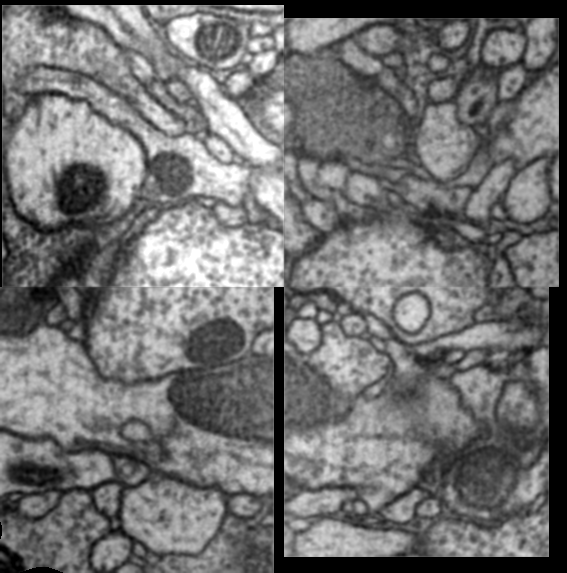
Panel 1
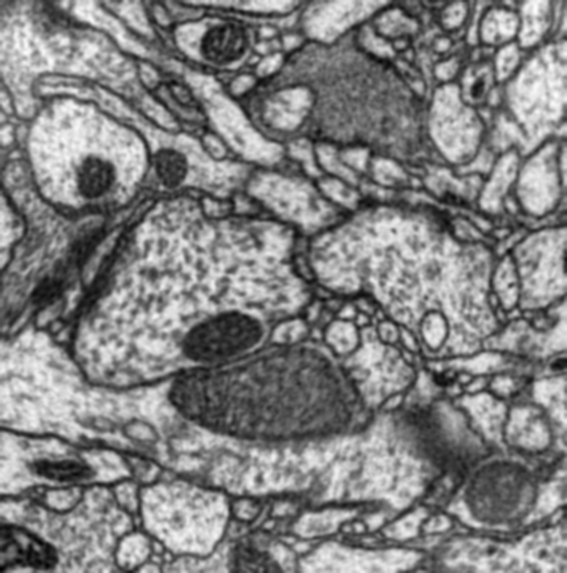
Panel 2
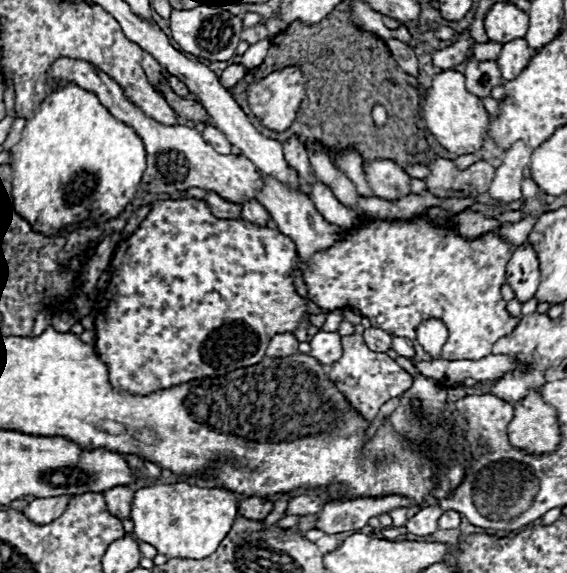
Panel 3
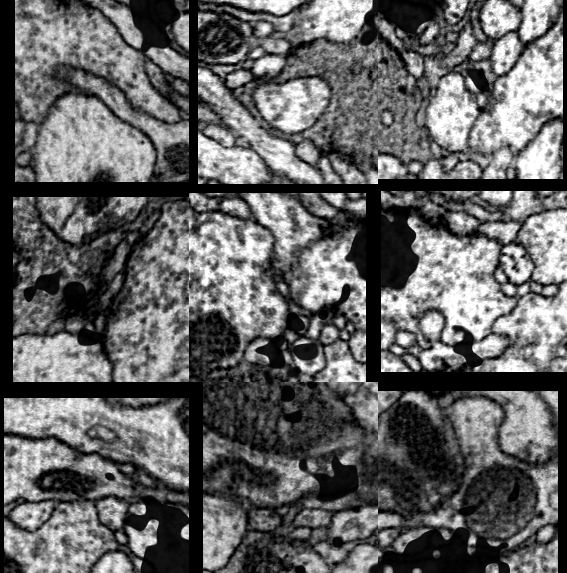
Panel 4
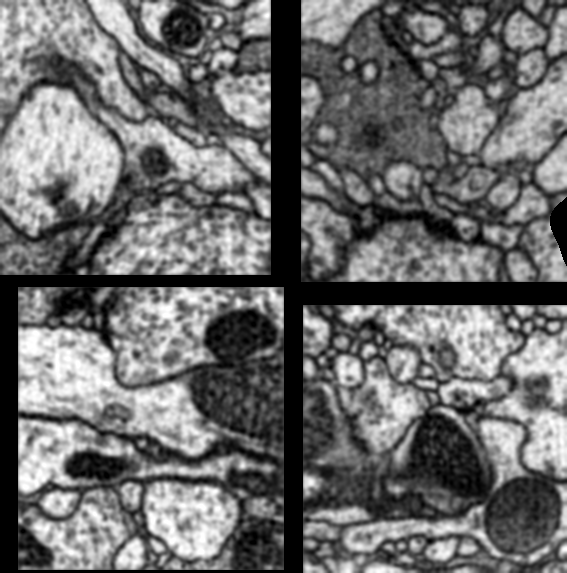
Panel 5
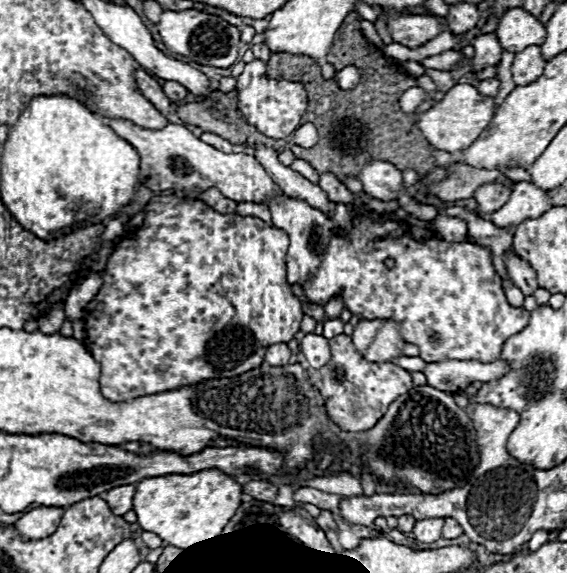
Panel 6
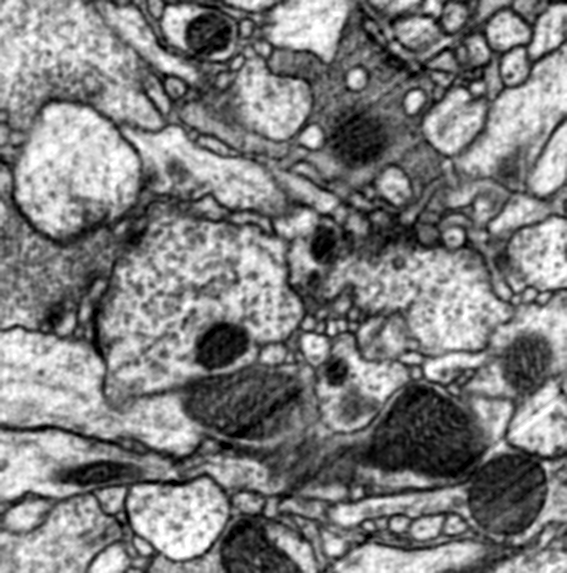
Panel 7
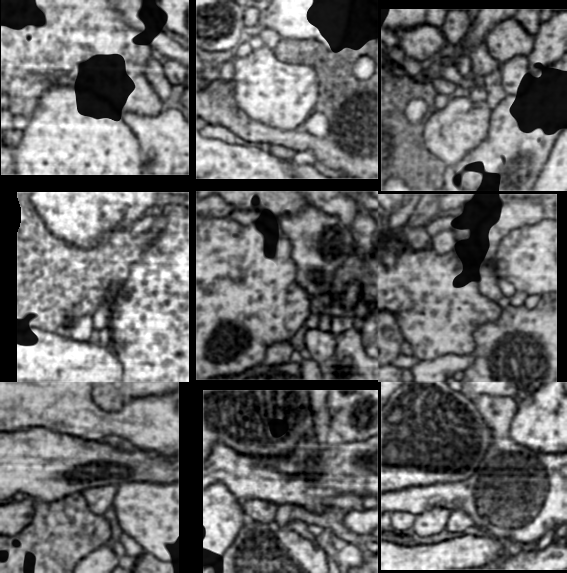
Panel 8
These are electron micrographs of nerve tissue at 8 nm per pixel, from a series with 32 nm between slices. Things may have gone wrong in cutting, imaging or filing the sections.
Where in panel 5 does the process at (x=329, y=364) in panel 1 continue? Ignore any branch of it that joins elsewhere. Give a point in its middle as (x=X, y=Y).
(x=383, y=409)

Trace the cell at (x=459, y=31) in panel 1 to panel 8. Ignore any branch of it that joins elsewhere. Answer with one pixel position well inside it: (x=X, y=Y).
(x=458, y=23)

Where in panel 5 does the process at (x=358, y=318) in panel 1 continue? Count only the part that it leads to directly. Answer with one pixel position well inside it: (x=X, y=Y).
(x=402, y=364)

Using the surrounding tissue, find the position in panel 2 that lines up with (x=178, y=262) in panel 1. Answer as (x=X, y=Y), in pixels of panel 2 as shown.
(x=167, y=252)

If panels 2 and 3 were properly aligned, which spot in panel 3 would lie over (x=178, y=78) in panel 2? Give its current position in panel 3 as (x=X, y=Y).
(x=176, y=69)

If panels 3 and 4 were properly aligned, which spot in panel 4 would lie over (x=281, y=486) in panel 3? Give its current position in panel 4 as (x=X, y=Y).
(x=289, y=498)

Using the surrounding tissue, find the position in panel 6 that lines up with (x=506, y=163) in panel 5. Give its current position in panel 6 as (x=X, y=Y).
(x=498, y=160)

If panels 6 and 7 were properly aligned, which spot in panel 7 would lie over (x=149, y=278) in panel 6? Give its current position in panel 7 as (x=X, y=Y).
(x=148, y=280)

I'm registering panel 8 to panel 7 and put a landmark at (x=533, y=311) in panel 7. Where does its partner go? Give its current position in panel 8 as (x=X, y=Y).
(x=523, y=313)

